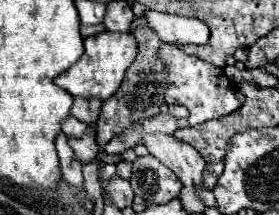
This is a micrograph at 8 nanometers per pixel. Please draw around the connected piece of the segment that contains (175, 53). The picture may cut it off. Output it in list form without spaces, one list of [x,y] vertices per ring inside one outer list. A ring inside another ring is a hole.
[[[164,43],[162,45],[162,49],[160,49],[160,57],[164,59],[164,63],[166,63],[166,67],[170,69],[170,81],[168,81],[168,87],[166,87],[166,103],[168,105],[184,105],[188,111],[190,111],[190,115],[186,117],[186,119],[176,119],[176,117],[172,117],[172,115],[156,115],[156,117],[152,117],[152,119],[148,119],[148,121],[144,121],[140,127],[138,127],[138,131],[134,131],[134,133],[130,133],[130,135],[126,135],[126,137],[116,137],[116,139],[112,139],[110,143],[108,143],[108,147],[104,147],[102,149],[102,153],[106,153],[106,155],[112,155],[112,153],[122,153],[122,151],[126,151],[126,149],[134,149],[134,145],[138,145],[140,143],[140,133],[174,133],[176,129],[184,129],[184,127],[196,127],[196,125],[200,125],[200,123],[204,123],[204,121],[208,121],[208,119],[218,119],[218,117],[224,117],[224,115],[228,115],[228,113],[232,113],[232,111],[236,111],[238,107],[240,107],[240,103],[238,103],[238,99],[236,99],[236,91],[234,91],[234,87],[230,85],[230,79],[224,75],[224,71],[222,69],[218,69],[218,67],[212,67],[210,63],[204,63],[202,59],[198,59],[198,57],[192,57],[192,55],[186,55],[180,47],[176,47],[176,45],[168,45],[168,43]]]

